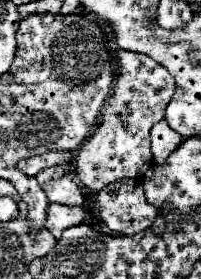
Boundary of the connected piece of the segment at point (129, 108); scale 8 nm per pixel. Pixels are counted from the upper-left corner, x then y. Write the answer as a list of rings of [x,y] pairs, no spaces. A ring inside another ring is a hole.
[[[118,49],[118,61],[120,65],[116,87],[108,99],[110,105],[106,105],[102,111],[102,125],[90,135],[90,139],[86,139],[76,159],[78,179],[92,191],[100,191],[102,185],[108,185],[116,179],[142,177],[152,165],[152,155],[154,163],[164,163],[170,151],[176,149],[178,143],[182,143],[182,135],[172,131],[164,121],[166,105],[174,93],[172,75],[154,59],[142,53]],[[150,139],[152,139],[152,153],[150,153]]]

